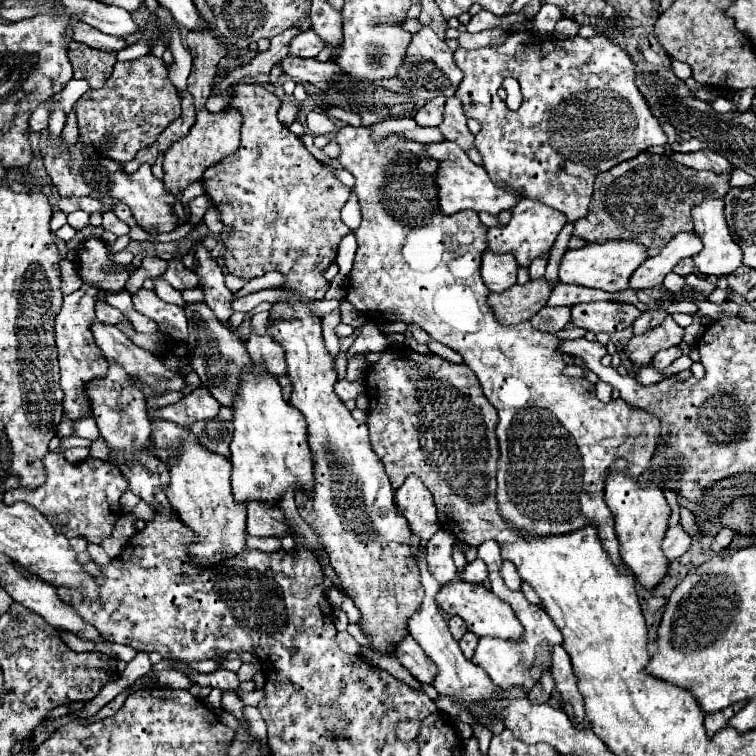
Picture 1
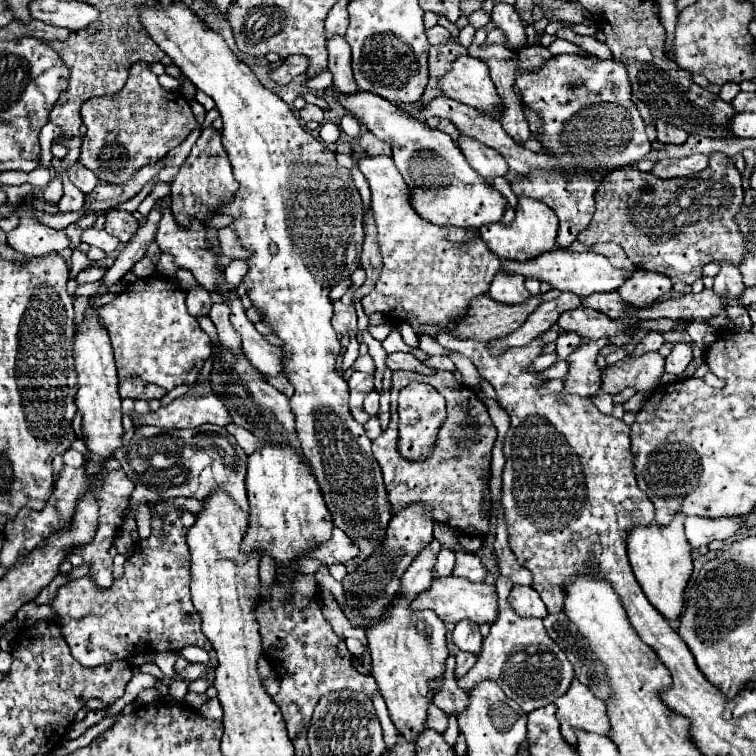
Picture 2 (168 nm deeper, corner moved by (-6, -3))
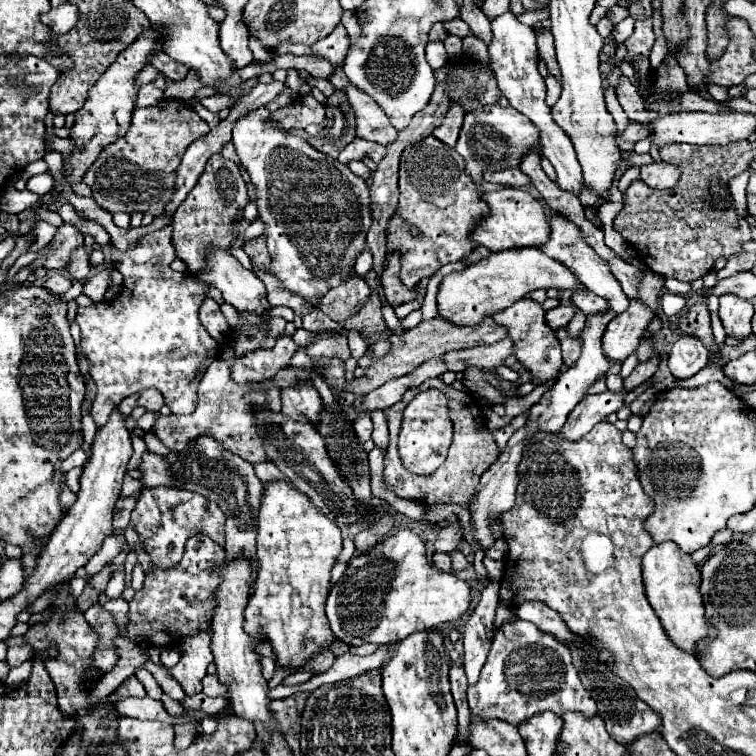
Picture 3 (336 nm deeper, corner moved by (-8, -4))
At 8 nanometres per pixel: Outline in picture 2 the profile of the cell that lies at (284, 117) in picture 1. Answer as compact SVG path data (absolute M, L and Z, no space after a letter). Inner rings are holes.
M307 104L307 106L303 106L303 108L299 110L299 116L301 116L305 122L309 122L309 120L321 122L321 120L323 120L323 110L321 110L319 106L315 106L315 104Z

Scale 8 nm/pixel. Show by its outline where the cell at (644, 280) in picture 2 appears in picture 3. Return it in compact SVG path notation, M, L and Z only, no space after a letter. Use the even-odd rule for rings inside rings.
M629 299L629 309L615 315L603 335L603 352L613 361L623 361L627 355L637 351L637 345L647 333L647 325L655 313L641 299Z

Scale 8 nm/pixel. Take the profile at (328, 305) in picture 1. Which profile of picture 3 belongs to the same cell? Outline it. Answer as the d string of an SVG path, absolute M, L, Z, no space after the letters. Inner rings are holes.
M365 249L359 257L357 257L354 272L359 277L364 277L373 268L373 257L369 249Z

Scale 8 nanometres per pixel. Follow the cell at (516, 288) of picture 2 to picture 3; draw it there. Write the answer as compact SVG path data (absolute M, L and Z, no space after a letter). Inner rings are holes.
M523 297L519 301L515 301L511 307L503 309L501 313L495 313L493 319L495 319L495 323L507 327L509 337L515 343L515 357L527 369L533 371L533 381L537 385L539 383L545 383L549 379L557 379L559 369L563 365L563 359L561 359L561 343L557 341L555 331L549 325L545 325L545 309L541 307L541 303L537 303L537 301L529 299L529 297Z

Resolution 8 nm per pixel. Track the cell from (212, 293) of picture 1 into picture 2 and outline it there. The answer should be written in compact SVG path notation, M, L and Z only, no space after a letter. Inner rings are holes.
M235 294L227 296L227 304L231 306L231 322L235 330L241 334L243 340L243 352L247 360L259 368L261 374L265 376L279 376L285 372L283 368L283 350L279 346L269 344L249 322L245 316L245 310L241 306L241 300L235 300Z

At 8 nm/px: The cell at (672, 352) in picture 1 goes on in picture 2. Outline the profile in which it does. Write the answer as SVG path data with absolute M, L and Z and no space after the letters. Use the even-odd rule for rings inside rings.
M677 342L671 354L665 358L665 372L679 376L689 366L691 360L693 360L693 346L687 342Z

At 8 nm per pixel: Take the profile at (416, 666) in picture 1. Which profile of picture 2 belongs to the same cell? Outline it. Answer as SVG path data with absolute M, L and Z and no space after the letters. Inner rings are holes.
M449 656L443 680L431 682L431 690L435 690L433 704L437 708L441 708L447 716L457 716L459 712L463 712L467 708L467 694L463 690L459 690L457 680L453 678L453 668L455 668L455 658Z

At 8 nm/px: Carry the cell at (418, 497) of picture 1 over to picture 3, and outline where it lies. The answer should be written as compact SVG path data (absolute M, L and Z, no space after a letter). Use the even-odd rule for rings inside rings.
M399 529L395 535L377 543L375 549L349 561L343 577L329 591L325 611L329 615L329 623L331 623L335 637L341 639L343 643L347 645L363 645L363 643L387 645L415 631L437 627L441 623L459 621L463 615L467 615L469 605L471 605L469 583L459 579L457 575L445 575L437 571L427 559L425 541L421 539L421 535L417 535L411 529Z

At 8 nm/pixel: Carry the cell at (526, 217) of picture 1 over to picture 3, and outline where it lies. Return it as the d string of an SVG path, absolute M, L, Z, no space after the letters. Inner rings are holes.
M501 189L491 193L481 193L481 199L489 203L491 213L487 219L483 219L477 229L473 231L473 241L477 245L483 245L491 251L507 251L507 249L519 249L519 247L539 247L545 241L549 241L549 219L541 207L541 203L529 195L523 189Z

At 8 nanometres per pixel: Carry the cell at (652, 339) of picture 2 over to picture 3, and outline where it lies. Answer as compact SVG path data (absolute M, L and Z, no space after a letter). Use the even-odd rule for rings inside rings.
M653 357L649 361L639 361L639 365L633 369L633 373L623 381L625 387L627 389L635 389L641 383L645 383L657 371L657 365L659 365L659 357Z

